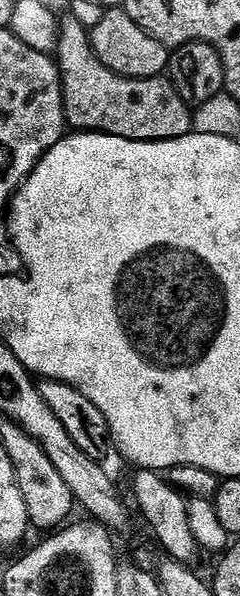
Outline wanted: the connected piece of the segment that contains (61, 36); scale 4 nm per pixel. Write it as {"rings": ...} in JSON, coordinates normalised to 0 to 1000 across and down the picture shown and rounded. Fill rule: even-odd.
{"rings":[[[308,27],[271,29],[271,35],[263,30],[242,42],[225,101],[250,111],[250,131],[267,148],[267,201],[304,218],[454,223],[546,237],[688,237],[804,221],[804,185],[788,171],[758,166],[713,134],[679,128],[608,133],[513,129],[458,119],[458,112],[421,106],[392,86],[375,49],[346,44]]]}

